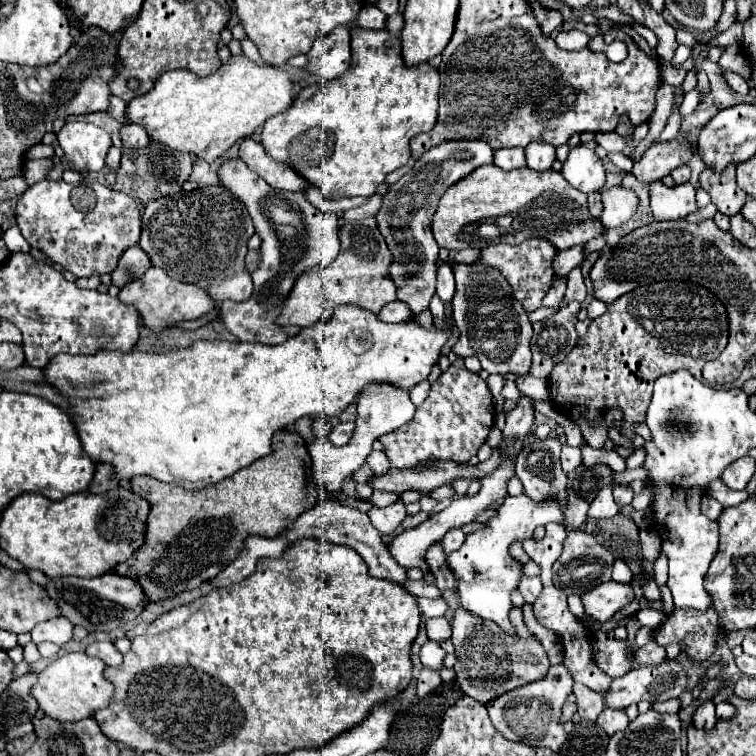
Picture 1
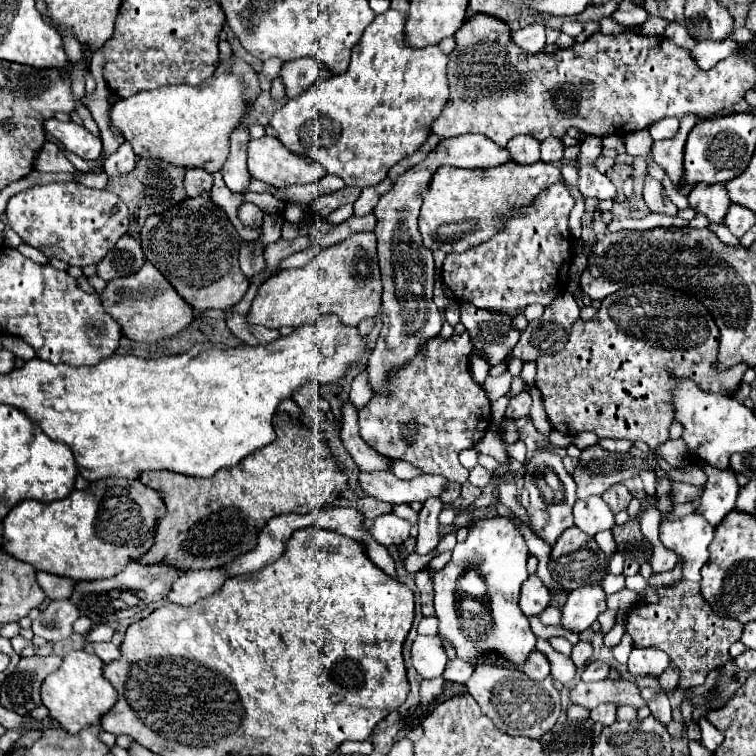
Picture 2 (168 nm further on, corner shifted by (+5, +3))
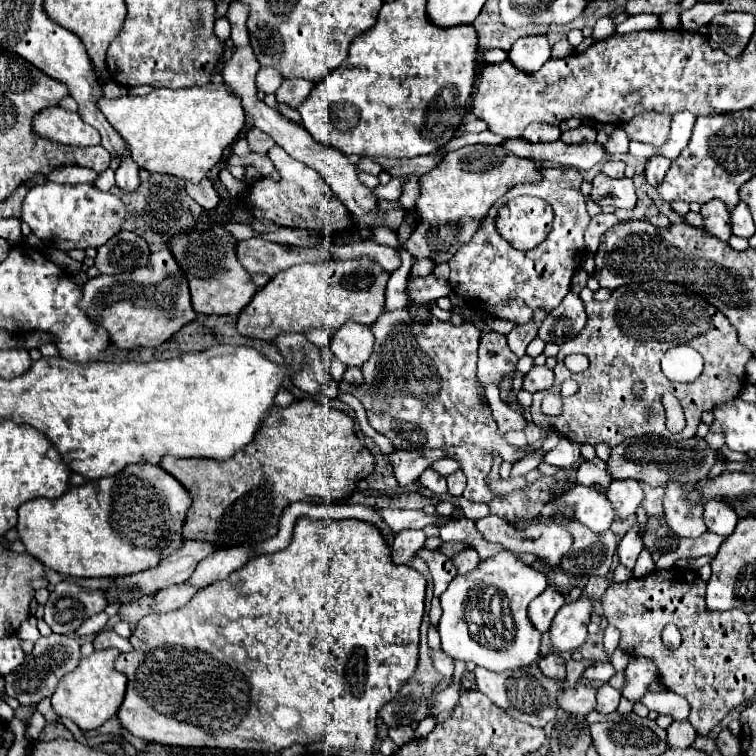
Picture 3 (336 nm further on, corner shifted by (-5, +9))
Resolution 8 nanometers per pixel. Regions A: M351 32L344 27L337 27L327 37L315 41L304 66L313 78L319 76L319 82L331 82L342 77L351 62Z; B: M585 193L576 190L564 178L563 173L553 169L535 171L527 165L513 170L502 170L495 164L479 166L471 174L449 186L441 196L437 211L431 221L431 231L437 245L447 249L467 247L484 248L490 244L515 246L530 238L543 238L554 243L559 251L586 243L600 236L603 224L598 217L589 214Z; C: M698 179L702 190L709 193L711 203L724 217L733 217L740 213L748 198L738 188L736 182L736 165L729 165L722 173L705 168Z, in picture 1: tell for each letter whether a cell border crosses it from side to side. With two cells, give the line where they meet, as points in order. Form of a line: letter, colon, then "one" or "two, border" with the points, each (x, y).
A: one
B: one
C: one

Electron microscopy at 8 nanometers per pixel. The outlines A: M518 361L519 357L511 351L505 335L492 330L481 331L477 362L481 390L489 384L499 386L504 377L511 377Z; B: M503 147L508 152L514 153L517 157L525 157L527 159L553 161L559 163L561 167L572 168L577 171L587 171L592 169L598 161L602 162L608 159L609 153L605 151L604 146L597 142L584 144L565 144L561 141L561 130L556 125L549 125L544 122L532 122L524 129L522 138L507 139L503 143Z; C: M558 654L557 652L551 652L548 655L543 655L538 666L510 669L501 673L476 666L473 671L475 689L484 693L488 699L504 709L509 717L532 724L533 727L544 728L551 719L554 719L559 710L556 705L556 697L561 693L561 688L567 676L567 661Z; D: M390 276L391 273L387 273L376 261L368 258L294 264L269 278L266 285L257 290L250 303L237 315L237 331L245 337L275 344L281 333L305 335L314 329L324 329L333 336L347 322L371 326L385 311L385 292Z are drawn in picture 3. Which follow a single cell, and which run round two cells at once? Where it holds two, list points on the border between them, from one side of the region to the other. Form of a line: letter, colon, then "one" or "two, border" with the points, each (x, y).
A: one
B: two, border (522, 138), (532, 142), (560, 140)
C: two, border (538, 666), (539, 670), (546, 676), (563, 681)
D: one

